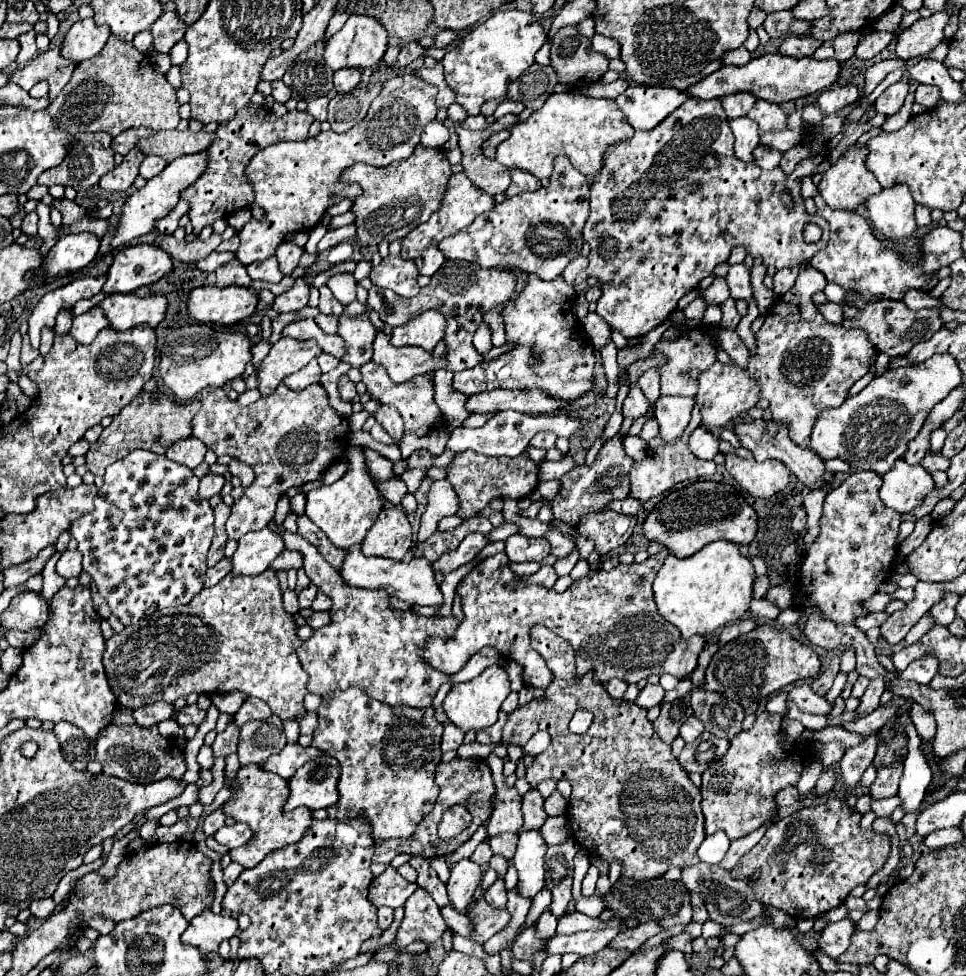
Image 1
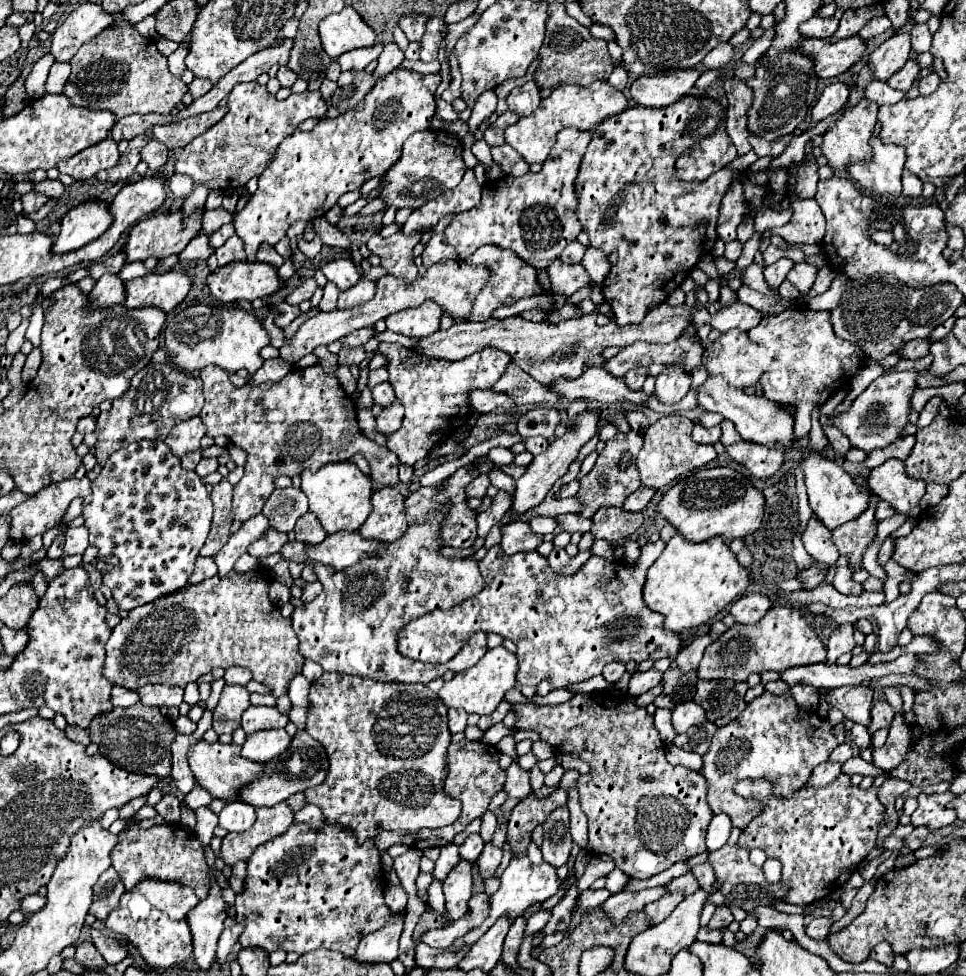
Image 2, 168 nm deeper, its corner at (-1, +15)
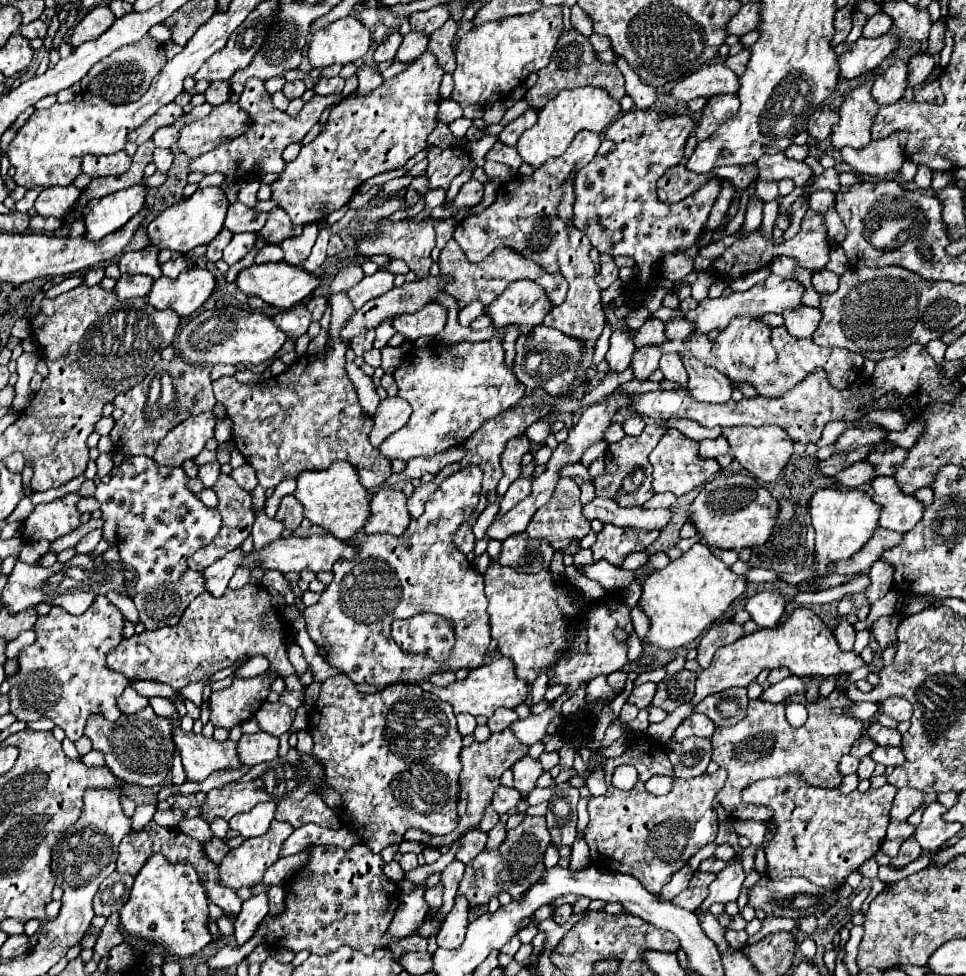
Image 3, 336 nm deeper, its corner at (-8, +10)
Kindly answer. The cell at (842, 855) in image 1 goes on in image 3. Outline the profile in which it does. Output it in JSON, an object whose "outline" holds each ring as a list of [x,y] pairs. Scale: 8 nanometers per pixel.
{"outline":[[[786,774],[784,778],[756,780],[748,784],[742,792],[742,800],[774,810],[774,816],[770,818],[770,824],[774,826],[774,836],[768,840],[764,848],[766,860],[768,860],[768,876],[772,880],[780,880],[786,876],[804,876],[816,886],[822,886],[826,890],[838,890],[852,872],[856,872],[868,858],[872,858],[880,850],[886,838],[886,828],[890,822],[888,814],[890,814],[890,806],[896,796],[896,790],[898,790],[896,786],[886,784],[878,790],[870,788],[866,792],[854,790],[850,794],[842,794],[840,786],[812,788],[804,784],[804,780],[792,774]]]}

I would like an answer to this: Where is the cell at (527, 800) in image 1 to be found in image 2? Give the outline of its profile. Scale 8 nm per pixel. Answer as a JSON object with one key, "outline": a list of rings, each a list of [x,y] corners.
{"outline":[[[561,787],[547,799],[535,799],[533,795],[529,795],[511,811],[507,843],[511,845],[513,857],[523,857],[527,853],[527,847],[531,843],[531,831],[541,825],[555,807],[567,803],[567,793],[567,789]]]}

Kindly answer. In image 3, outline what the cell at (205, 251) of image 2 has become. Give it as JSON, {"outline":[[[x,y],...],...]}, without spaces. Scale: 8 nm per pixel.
{"outline":[[[174,256],[170,262],[166,262],[162,266],[162,274],[168,276],[168,278],[176,278],[180,272],[184,272],[184,268],[188,268],[188,258]]]}

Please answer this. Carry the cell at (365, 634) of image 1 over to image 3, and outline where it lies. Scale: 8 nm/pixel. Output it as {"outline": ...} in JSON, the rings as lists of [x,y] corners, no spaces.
{"outline":[[[478,466],[462,470],[450,478],[446,478],[440,488],[428,498],[426,510],[420,518],[410,520],[408,530],[400,538],[392,538],[388,534],[356,534],[352,538],[354,544],[360,546],[360,554],[352,562],[336,562],[334,566],[334,580],[322,592],[318,604],[308,606],[304,610],[306,630],[314,644],[322,650],[324,660],[346,674],[356,684],[370,684],[370,686],[390,686],[394,682],[426,682],[432,674],[442,670],[442,664],[432,662],[432,658],[404,654],[390,636],[390,624],[398,618],[412,618],[422,612],[436,612],[444,618],[452,618],[454,626],[458,626],[458,640],[456,650],[452,650],[454,660],[448,664],[452,672],[466,668],[478,668],[484,664],[486,650],[490,646],[490,624],[486,614],[486,594],[484,594],[484,576],[472,566],[472,562],[460,554],[454,546],[454,536],[458,528],[468,520],[472,510],[478,504],[482,472]]]}

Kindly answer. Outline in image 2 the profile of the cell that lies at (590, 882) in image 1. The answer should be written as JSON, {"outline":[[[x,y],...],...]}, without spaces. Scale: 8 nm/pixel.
{"outline":[[[537,911],[535,915],[531,915],[531,917],[527,919],[527,927],[525,927],[525,937],[529,937],[529,935],[533,935],[533,933],[541,931],[541,929],[543,929],[543,927],[547,925],[549,917],[551,917],[551,911]]]}

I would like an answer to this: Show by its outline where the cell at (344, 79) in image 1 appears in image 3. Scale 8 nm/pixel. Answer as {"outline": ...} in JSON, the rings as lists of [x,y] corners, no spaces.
{"outline":[[[394,32],[392,36],[388,36],[388,38],[376,48],[376,52],[374,52],[374,62],[380,64],[380,62],[384,62],[384,60],[392,60],[394,54],[396,54],[396,50],[398,50],[398,46],[400,46],[400,42],[402,42],[402,36],[400,36],[398,32]]]}

